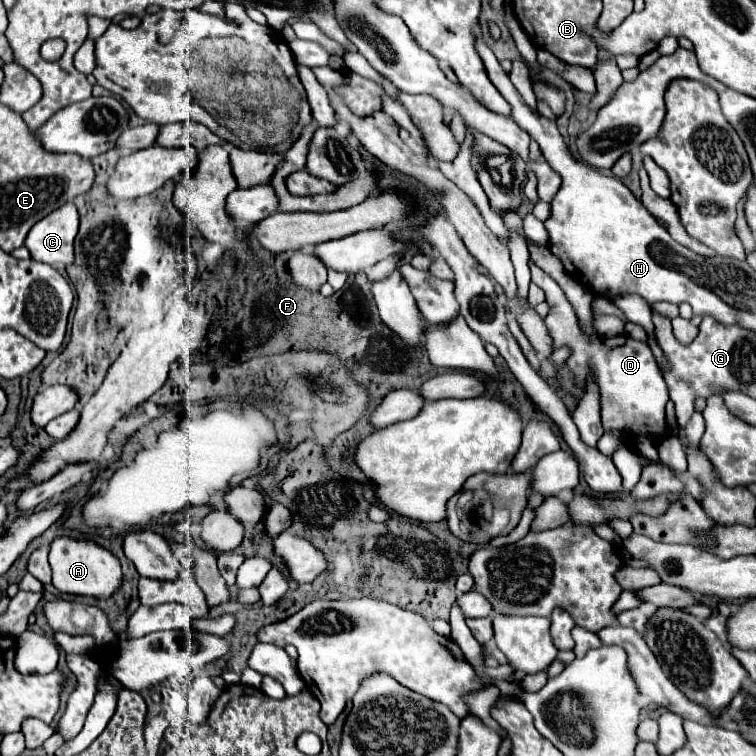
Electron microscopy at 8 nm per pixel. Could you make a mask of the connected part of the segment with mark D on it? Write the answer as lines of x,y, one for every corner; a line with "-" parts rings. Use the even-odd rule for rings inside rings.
529,261
529,269
531,269
531,281
545,291
547,303
551,305
551,311
545,317
545,325
555,345
557,347
567,345
573,349
573,355
567,359
567,365
571,369
577,369
577,373
581,373
581,381
587,379
589,371
595,371
597,375
597,383
601,389
601,417
603,417
605,429
621,431
625,435
627,445
637,443
637,437
631,435
635,433
635,429
645,429
645,433
651,439
657,439
657,441
663,439
663,433
667,431
665,403
669,401
669,391
649,345
643,341
635,341
627,335
619,335
611,339
603,339
597,335
593,337
583,335
579,329
577,315
571,303
567,301
565,293
561,291
561,287
545,271
541,271
533,261

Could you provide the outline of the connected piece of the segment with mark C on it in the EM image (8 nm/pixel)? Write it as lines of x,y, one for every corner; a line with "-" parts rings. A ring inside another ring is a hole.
73,203
63,205
57,213
49,213
45,221
37,221
25,239
31,257
47,265
73,263
73,239
77,235
79,215

